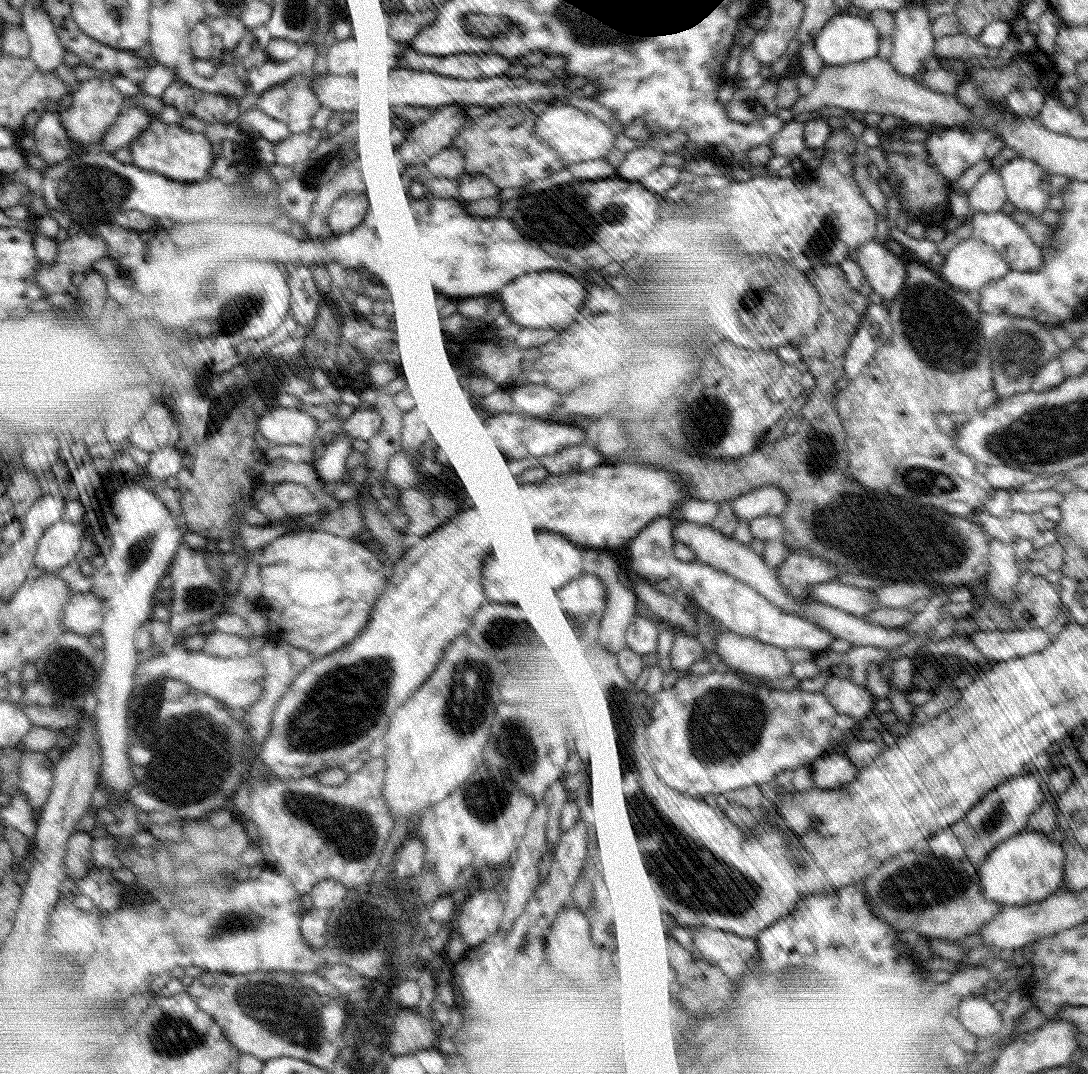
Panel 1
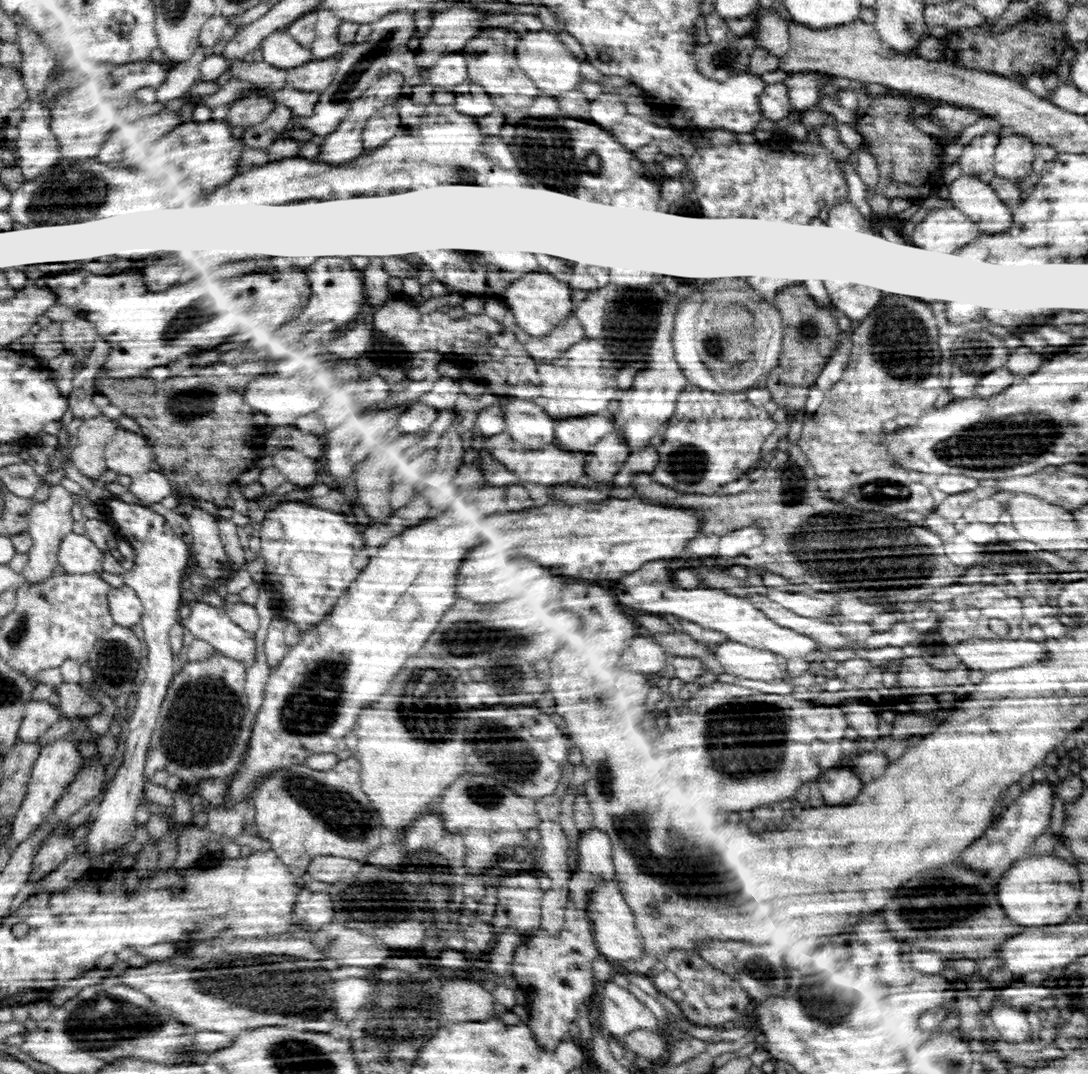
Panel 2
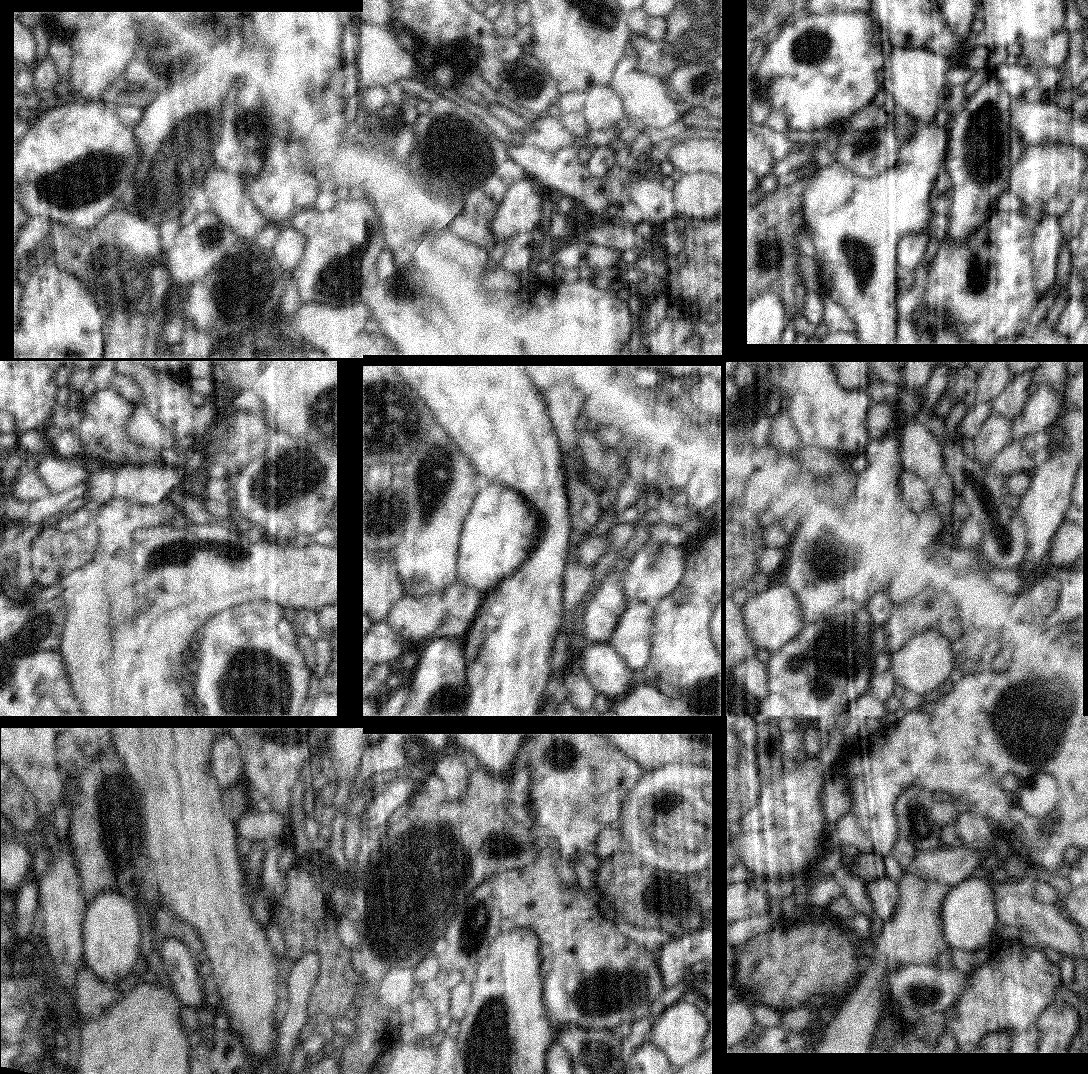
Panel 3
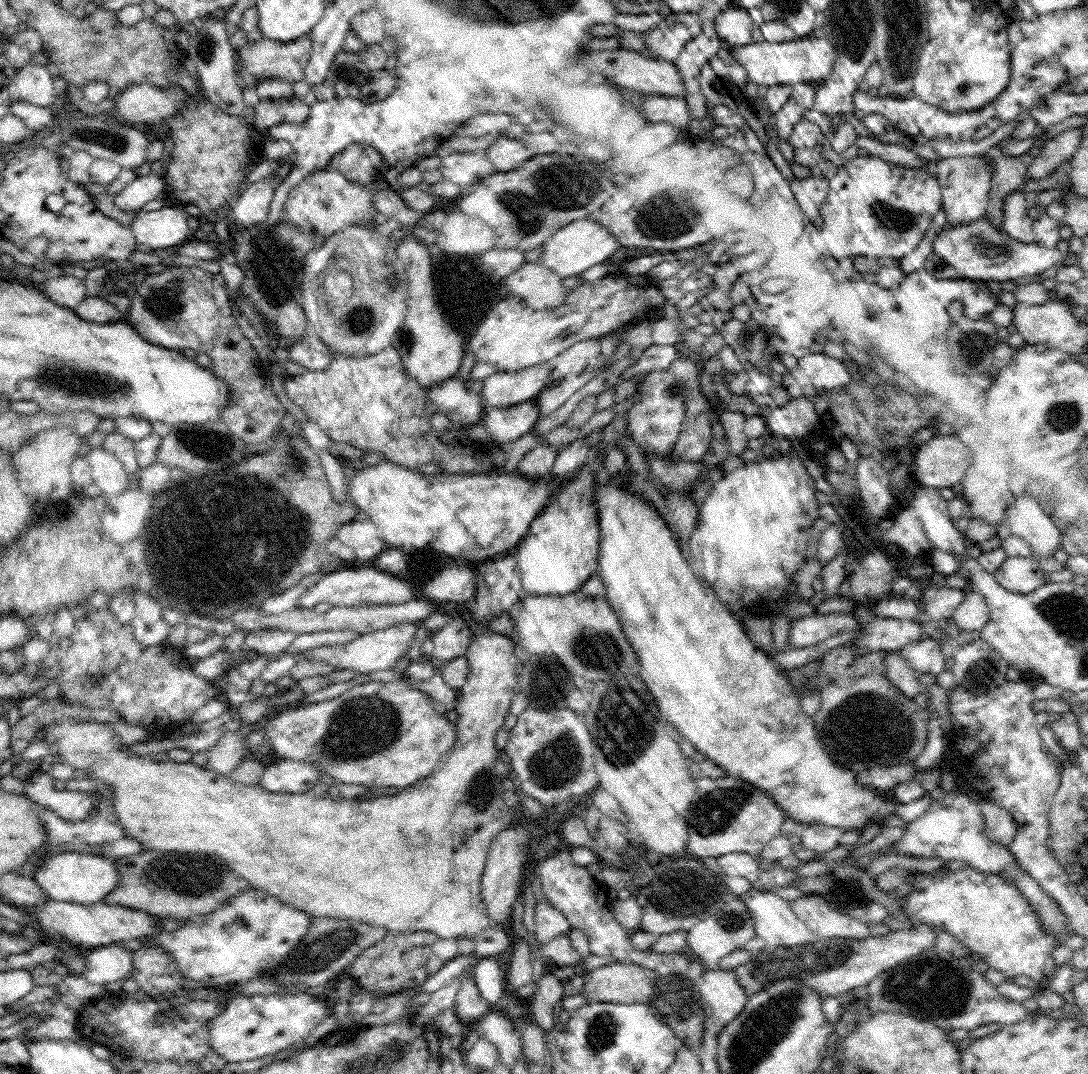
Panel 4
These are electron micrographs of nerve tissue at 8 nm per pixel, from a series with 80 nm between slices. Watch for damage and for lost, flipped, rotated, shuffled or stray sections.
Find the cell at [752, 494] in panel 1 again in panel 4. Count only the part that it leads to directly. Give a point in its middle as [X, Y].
[365, 539]

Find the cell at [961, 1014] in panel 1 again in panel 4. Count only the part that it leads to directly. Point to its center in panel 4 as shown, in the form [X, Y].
[107, 964]

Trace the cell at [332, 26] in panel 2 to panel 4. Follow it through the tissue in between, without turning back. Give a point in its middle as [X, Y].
[791, 114]

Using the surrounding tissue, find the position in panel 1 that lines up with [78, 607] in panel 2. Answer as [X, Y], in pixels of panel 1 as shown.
[34, 613]

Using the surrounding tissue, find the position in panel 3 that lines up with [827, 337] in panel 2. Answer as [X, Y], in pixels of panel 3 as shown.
[649, 916]

